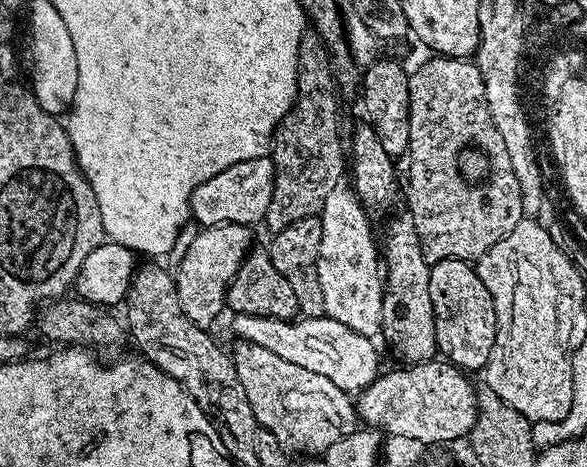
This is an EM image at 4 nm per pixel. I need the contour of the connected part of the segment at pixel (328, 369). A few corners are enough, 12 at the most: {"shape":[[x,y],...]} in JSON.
{"shape":[[235,315],[234,332],[357,394],[379,375],[366,334],[327,315]]}

